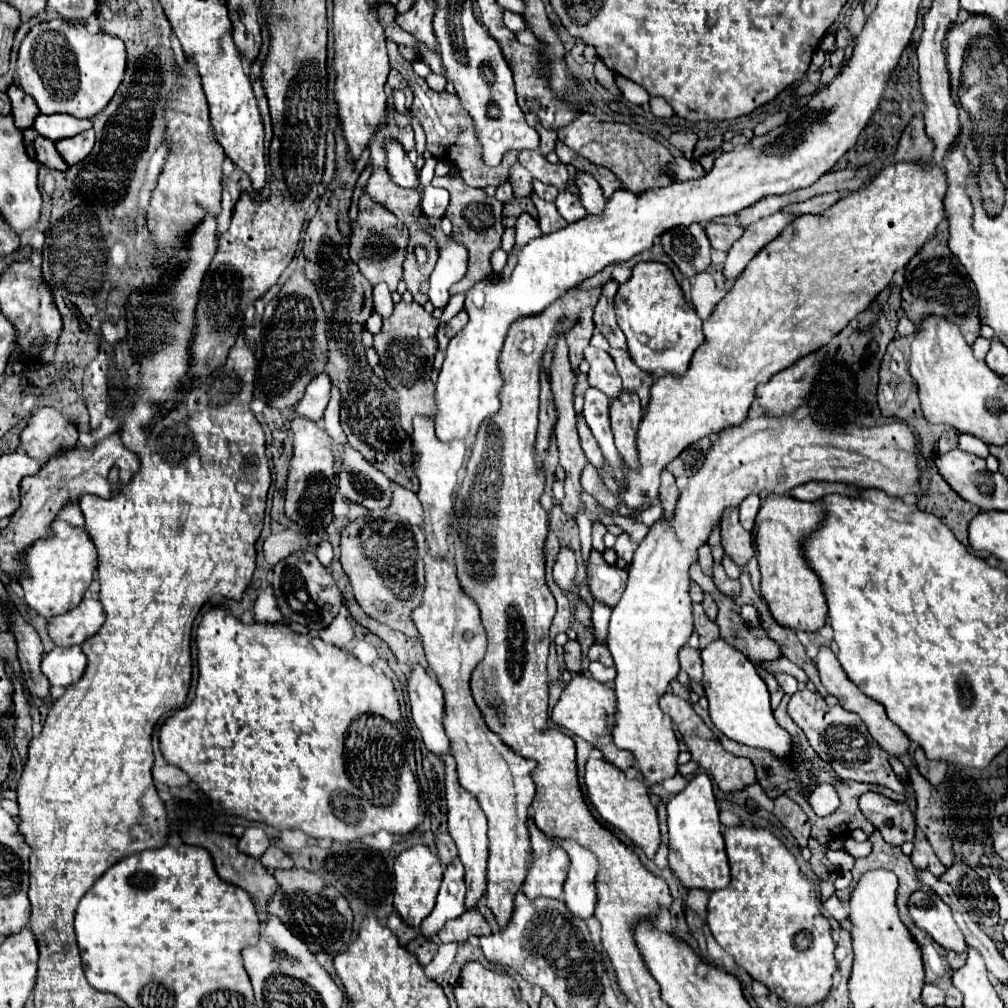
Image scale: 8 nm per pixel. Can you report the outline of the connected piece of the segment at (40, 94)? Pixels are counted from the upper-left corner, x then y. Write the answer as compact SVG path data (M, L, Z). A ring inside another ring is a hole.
M53 19L35 25L23 39L17 59L17 85L35 99L41 113L33 127L47 139L59 141L91 129L91 117L105 109L125 75L127 51L121 39L89 33L81 23ZM69 113L69 115L53 115ZM79 117L79 119L77 119Z

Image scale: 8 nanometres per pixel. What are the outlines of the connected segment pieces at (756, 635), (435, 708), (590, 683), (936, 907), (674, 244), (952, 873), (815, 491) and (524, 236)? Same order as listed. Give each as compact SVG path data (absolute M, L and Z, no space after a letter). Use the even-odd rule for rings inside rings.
M695 565L691 569L691 579L705 591L709 593L717 607L717 625L721 623L721 639L725 639L727 643L731 643L733 647L745 651L745 655L749 655L751 659L777 659L781 657L781 651L777 647L777 643L773 643L769 639L769 635L761 629L761 627L745 627L743 619L739 617L739 605L733 603L729 597L725 597L721 591L717 591L715 583L711 577L705 577L699 569L699 565Z
M413 665L407 677L407 691L413 721L421 731L425 747L435 755L447 753L451 749L451 743L441 723L443 691L439 683L421 665Z
M575 675L565 685L565 689L561 693L561 699L553 707L551 723L559 725L559 727L565 727L571 735L577 735L577 737L585 739L595 749L599 749L611 765L615 765L621 771L627 771L629 767L635 765L635 759L633 759L633 755L629 751L617 749L613 739L611 739L615 711L617 711L617 699L615 699L615 691L609 685L603 685L603 683L595 681L595 679L591 679L589 675Z
M915 891L909 899L909 913L913 921L925 929L941 947L955 953L963 953L967 943L961 929L953 921L949 907L933 891Z
M699 223L667 231L661 237L661 245L685 277L693 277L711 265L711 243Z
M959 861L949 867L939 879L953 887L953 893L957 899L961 899L961 905L977 925L995 927L999 923L999 903L991 893L987 881L983 881L975 869Z
M803 483L801 487L795 487L793 491L789 491L789 495L793 497L793 499L799 499L799 501L817 501L817 499L821 499L823 495L825 495L825 489L823 489L823 485L821 483Z
M523 213L521 217L519 217L519 221L517 221L517 247L523 247L529 239L533 239L533 237L539 237L541 235L541 231L539 231L539 225L537 225L537 221L533 221L527 213Z

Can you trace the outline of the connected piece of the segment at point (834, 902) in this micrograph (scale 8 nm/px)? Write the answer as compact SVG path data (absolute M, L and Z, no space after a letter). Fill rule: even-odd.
M831 895L831 897L823 903L823 907L825 907L825 911L827 911L831 917L835 917L837 921L845 921L845 919L847 919L847 907L837 899L837 895Z

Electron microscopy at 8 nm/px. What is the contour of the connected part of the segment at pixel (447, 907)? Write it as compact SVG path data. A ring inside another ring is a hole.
M459 859L451 861L445 867L437 905L431 911L431 915L421 923L421 935L425 935L425 939L437 941L435 937L437 937L437 931L443 927L443 923L453 917L459 917L465 911L463 909L463 901L465 901L463 875L465 875L465 871L463 871L463 863Z

